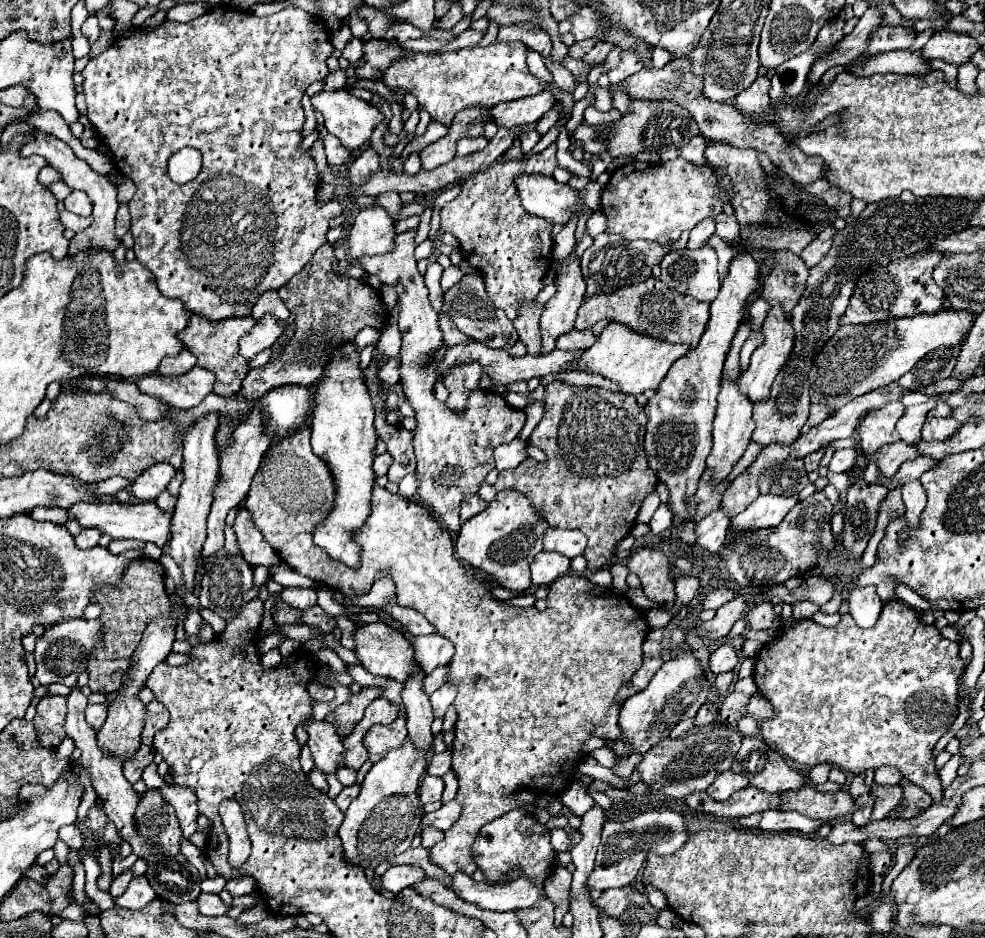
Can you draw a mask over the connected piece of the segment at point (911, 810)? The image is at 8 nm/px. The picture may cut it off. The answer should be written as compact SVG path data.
M901 780L901 786L903 786L903 812L901 812L901 818L913 818L917 816L923 808L929 808L933 804L931 796L927 796L927 792L923 792L923 788L907 782L907 780Z

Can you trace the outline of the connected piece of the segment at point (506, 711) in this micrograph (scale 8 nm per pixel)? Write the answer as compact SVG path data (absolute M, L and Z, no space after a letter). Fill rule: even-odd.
M305 426L305 428L299 428L297 432L293 432L291 436L285 436L281 440L273 440L273 444L269 446L269 450L263 454L263 460L261 460L261 466L259 466L259 472L255 474L253 478L253 484L251 484L251 490L245 498L245 508L251 512L251 522L261 530L265 542L281 556L283 562L287 562L295 572L303 574L307 578L311 578L314 581L324 584L326 587L333 588L333 590L339 590L343 592L345 596L353 595L365 595L367 594L372 585L374 584L375 576L378 570L381 568L389 568L391 570L391 578L397 586L397 602L399 606L405 606L405 608L413 608L417 612L421 612L435 628L441 636L449 638L453 644L455 644L455 658L451 660L449 664L449 680L451 684L457 686L457 698L455 698L455 710L457 710L457 724L455 724L455 742L453 742L453 748L451 748L451 754L453 754L453 772L457 776L457 782L459 782L459 790L457 790L457 796L455 800L461 804L461 816L453 822L453 826L449 830L445 830L445 838L441 842L437 842L431 850L429 850L429 860L437 866L441 866L449 876L455 876L455 872L465 872L467 876L473 876L475 870L477 870L477 864L471 856L471 846L479 834L479 830L489 824L491 820L503 816L505 812L509 810L515 810L515 808L523 808L521 806L521 800L519 798L513 798L517 792L521 790L533 790L537 794L547 794L551 798L557 798L563 794L563 790L567 788L567 784L571 784L575 778L575 770L577 766L583 762L583 746L589 738L597 736L601 740L623 740L623 732L618 726L619 710L621 705L617 702L617 694L619 694L619 688L623 684L627 684L631 680L631 676L641 668L641 662L643 662L643 650L641 650L641 644L649 632L649 626L645 622L645 614L635 610L629 602L621 602L621 600L627 600L625 596L619 596L619 594L603 594L603 596L589 596L589 590L593 588L593 584L583 578L583 576L571 576L571 574L565 574L561 576L559 580L555 580L551 584L551 592L547 596L547 608L541 612L537 610L535 606L531 608L517 608L517 606L507 606L507 602L501 602L497 598L491 596L491 586L481 580L477 576L477 572L471 568L471 566L465 566L457 556L455 556L455 550L453 550L453 540L451 540L451 534L447 528L443 528L433 516L431 512L421 506L421 504L415 504L399 494L391 494L387 492L385 488L379 488L377 484L373 486L373 500L371 500L371 516L367 520L367 524L357 532L355 540L361 544L361 568L349 568L337 560L331 560L319 546L313 544L313 530L315 530L315 524L319 520L323 520L329 512L323 512L323 506L329 506L331 510L331 504L333 504L333 494L335 494L335 486L333 486L333 478L331 478L331 472L327 468L327 464L317 458L311 450L311 444L309 444L309 438L311 438L311 428Z

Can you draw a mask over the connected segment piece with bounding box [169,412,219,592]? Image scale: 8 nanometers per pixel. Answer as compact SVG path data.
M212 412L197 420L183 436L183 484L179 490L173 522L171 522L171 540L169 540L169 554L177 562L183 572L183 586L187 592L193 592L193 580L197 572L197 554L205 542L205 522L207 512L211 508L211 496L217 482L219 470L219 448L217 448L215 433L218 428L217 414Z

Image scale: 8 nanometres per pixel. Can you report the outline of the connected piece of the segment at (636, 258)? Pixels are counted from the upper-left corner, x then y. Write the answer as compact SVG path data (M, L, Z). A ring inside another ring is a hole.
M607 232L599 234L595 238L595 242L581 256L581 272L583 272L583 280L587 284L585 296L613 292L617 288L639 284L639 282L647 280L651 276L653 266L659 264L663 260L663 256L671 250L673 250L673 244L661 246L651 240L625 240L619 234L607 234Z

